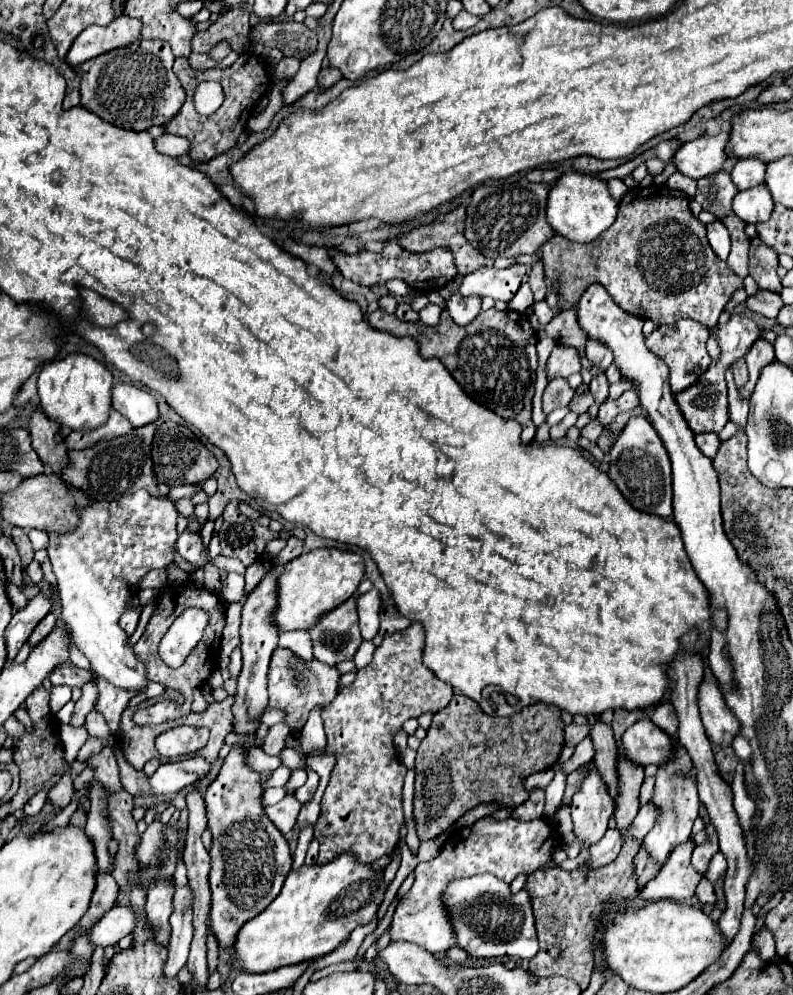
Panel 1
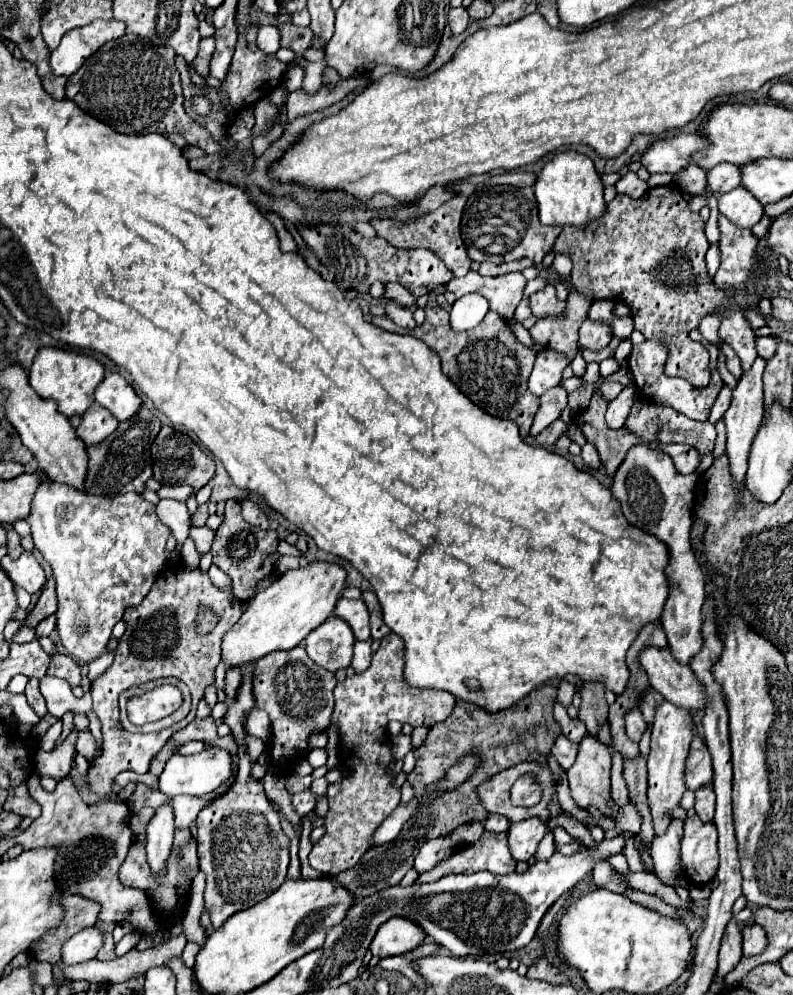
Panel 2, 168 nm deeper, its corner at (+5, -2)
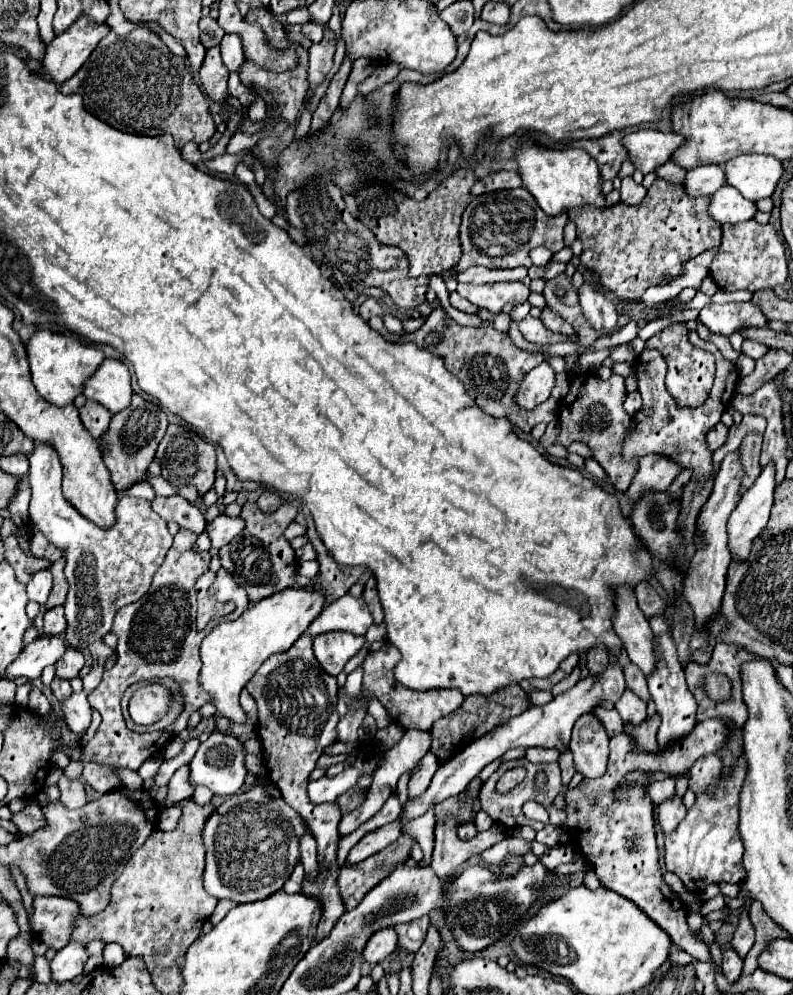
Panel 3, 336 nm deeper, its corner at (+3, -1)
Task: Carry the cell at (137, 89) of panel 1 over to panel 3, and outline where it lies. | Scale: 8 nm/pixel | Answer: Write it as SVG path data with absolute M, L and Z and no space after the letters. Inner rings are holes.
M136 27L126 37L114 31L106 35L80 71L60 85L60 91L80 95L86 111L118 131L134 135L170 133L178 149L188 141L210 141L216 133L208 111L210 105L186 69L186 61L170 53L162 39L148 27Z

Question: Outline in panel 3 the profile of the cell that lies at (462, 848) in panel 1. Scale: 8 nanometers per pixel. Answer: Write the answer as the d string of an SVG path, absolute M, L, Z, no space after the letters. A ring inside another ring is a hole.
M386 927L384 931L378 931L370 937L370 941L364 947L364 959L372 965L382 963L386 957L390 957L398 949L398 935L394 927Z

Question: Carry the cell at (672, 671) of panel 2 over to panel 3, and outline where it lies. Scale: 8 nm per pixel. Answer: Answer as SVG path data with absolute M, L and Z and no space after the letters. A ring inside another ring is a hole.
M620 587L616 595L614 631L624 641L630 661L638 665L646 677L650 677L658 663L656 639L650 631L648 619L636 605L634 593L628 587Z

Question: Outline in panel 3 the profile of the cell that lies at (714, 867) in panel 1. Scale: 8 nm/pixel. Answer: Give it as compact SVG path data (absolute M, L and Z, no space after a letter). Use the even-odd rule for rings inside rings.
M740 757L732 779L728 783L718 781L716 795L696 795L696 803L688 809L684 821L676 827L674 833L666 837L666 869L676 873L688 891L700 893L712 883L742 883L746 875L742 867L742 841L738 833L738 793L742 789L742 781L746 775L746 761Z

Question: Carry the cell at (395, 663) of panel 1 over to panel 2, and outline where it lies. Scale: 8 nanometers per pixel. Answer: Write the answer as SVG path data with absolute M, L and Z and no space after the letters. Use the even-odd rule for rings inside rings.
M388 634L380 640L378 652L372 656L372 664L366 672L354 674L334 688L334 714L332 720L340 722L340 746L342 762L348 768L348 776L342 782L330 784L326 834L314 844L310 852L310 866L322 874L340 874L354 864L370 848L368 840L376 828L390 816L392 808L400 804L400 790L394 786L394 776L386 772L392 762L386 724L398 720L410 726L432 728L444 722L456 704L456 698L444 690L418 690L406 684L404 676L404 642L396 634Z

